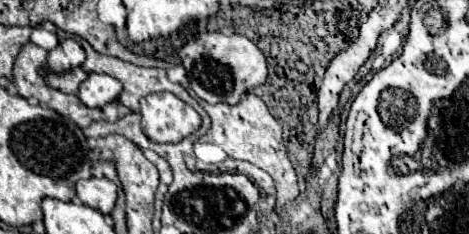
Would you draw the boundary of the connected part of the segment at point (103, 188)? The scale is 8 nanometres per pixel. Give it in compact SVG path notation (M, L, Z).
M91 177L77 181L77 197L83 205L97 209L103 215L109 215L117 201L117 187L109 179Z

